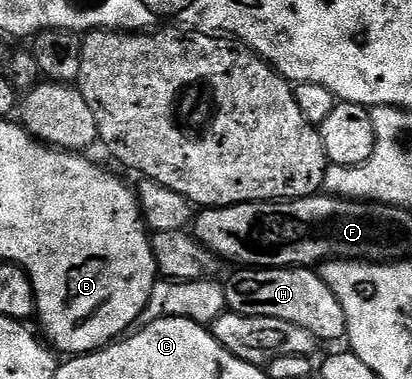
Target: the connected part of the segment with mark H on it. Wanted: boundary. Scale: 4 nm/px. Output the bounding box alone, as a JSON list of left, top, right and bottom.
[225,267,347,342]

